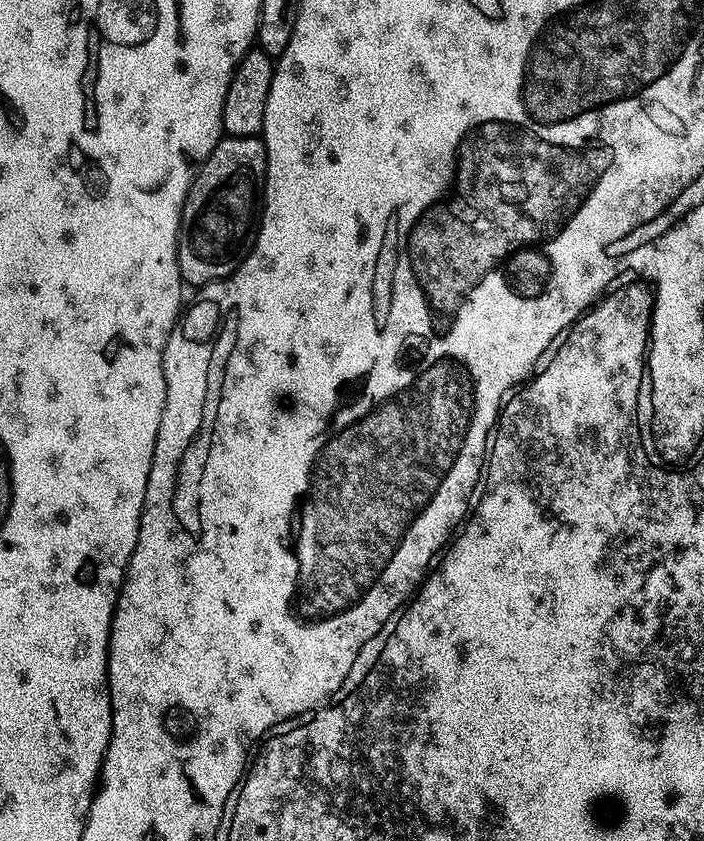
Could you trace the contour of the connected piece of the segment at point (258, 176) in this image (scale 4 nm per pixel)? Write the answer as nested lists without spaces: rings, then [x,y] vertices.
[[[225,135],[214,146],[214,150],[204,163],[200,165],[196,176],[192,179],[192,185],[188,191],[188,196],[184,199],[184,212],[180,216],[180,235],[176,246],[176,257],[180,263],[180,278],[185,285],[201,284],[207,286],[215,280],[224,280],[234,272],[236,268],[248,256],[249,250],[256,245],[256,233],[260,230],[260,214],[262,211],[262,197],[264,195],[264,179],[268,176],[268,152],[264,149],[264,141],[260,136],[230,136]]]

